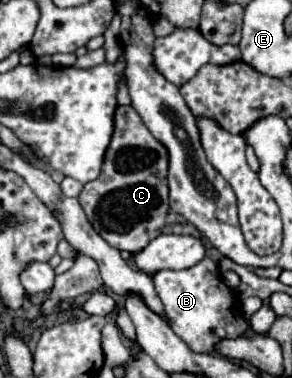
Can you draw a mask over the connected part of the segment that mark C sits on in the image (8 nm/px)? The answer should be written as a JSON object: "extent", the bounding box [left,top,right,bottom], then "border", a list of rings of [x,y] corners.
{"extent":[78,105,168,253],"border":[[[118,105],[114,133],[98,179],[84,185],[78,201],[96,233],[116,249],[136,253],[162,233],[168,215],[168,149],[148,131],[132,105]]]}

